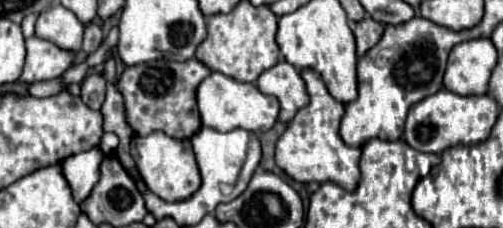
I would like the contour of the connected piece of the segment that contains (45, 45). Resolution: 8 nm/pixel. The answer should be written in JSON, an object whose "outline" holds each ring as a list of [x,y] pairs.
{"outline":[[[38,36],[26,40],[26,52],[26,64],[20,80],[28,84],[58,78],[64,70],[68,70],[74,64],[76,58],[74,52],[64,50],[54,42],[42,40]]]}

